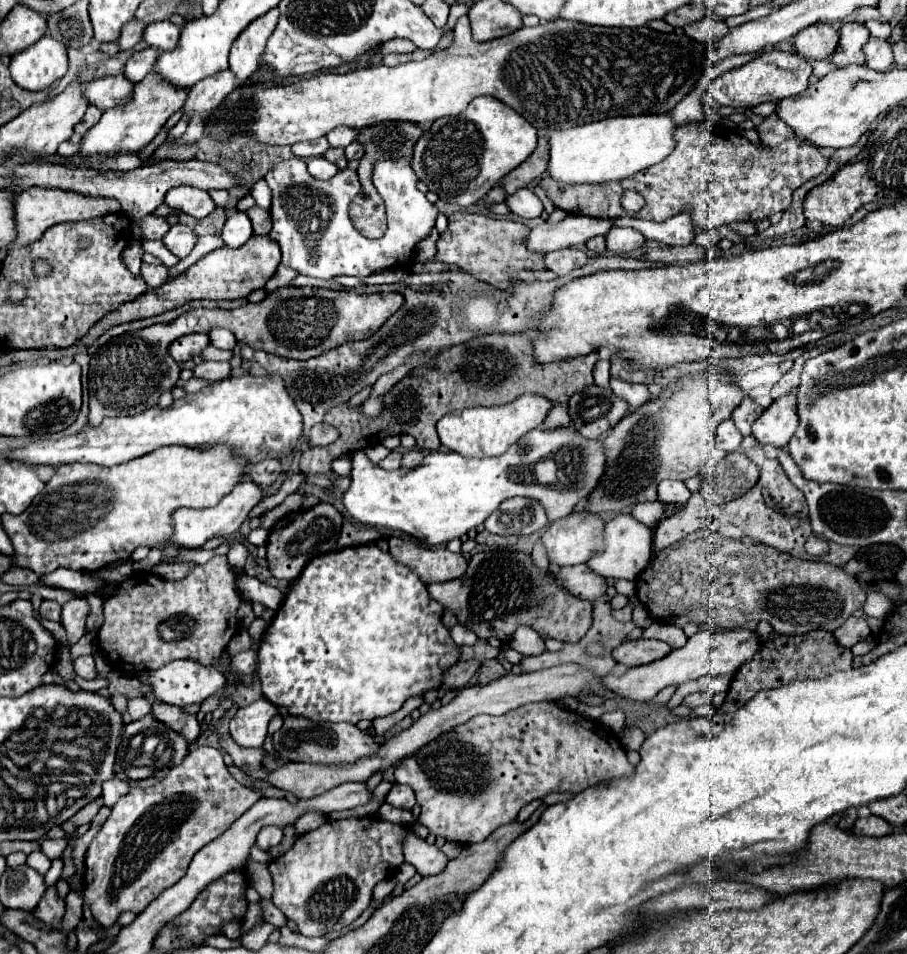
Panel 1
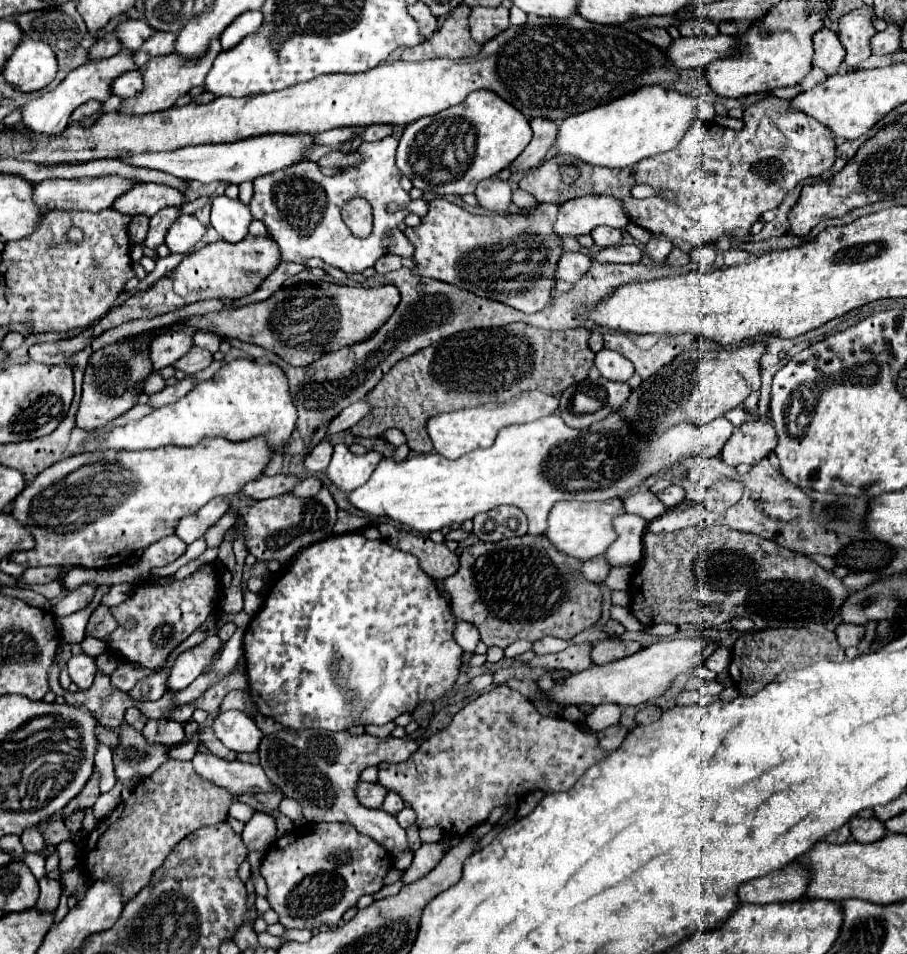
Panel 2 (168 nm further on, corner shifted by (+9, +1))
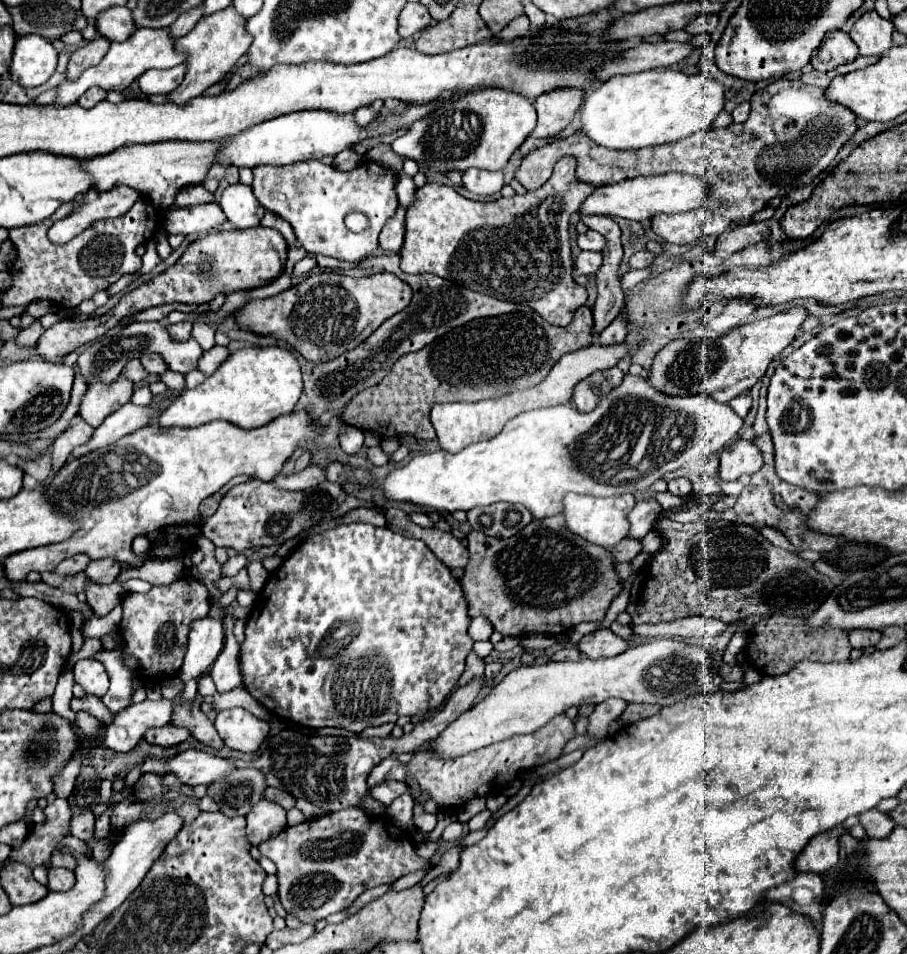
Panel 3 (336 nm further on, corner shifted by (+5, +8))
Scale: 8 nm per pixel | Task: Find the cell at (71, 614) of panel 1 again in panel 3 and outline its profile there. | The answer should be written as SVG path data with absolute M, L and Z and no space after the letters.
M111 558L93 560L85 568L87 578L91 582L95 582L95 584L111 584L111 582L115 582L115 578L117 578L119 572L121 572L121 564L117 560L111 560Z

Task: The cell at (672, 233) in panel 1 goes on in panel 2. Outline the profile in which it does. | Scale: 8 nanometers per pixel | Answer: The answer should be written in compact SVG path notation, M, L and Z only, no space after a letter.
M653 235L645 246L644 253L655 263L661 263L673 249L673 243L665 235Z

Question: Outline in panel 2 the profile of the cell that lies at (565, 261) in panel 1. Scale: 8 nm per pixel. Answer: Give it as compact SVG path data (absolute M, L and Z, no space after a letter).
M563 253L555 277L567 283L577 283L591 267L591 257L585 253Z

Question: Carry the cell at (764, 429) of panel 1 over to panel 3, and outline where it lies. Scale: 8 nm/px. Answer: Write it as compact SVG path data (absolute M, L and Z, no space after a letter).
M735 440L729 448L721 452L719 476L725 480L735 480L741 474L753 474L763 466L763 454L755 446L755 440Z

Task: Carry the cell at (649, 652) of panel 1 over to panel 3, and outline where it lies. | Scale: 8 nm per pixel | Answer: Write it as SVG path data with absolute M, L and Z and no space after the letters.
M595 630L581 638L579 650L587 658L605 658L605 656L617 656L629 648L629 642L615 636L611 630Z

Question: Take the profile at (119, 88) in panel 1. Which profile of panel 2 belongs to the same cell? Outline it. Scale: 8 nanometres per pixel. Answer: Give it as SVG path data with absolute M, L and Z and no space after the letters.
M129 71L129 73L117 77L117 79L111 83L113 95L117 95L117 97L121 97L121 99L139 95L139 93L141 93L141 87L143 87L143 79L141 79L141 73L139 73L139 71Z

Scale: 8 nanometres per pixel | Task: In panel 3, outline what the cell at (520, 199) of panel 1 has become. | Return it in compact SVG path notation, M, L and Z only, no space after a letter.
M469 168L469 172L463 172L463 184L473 194L481 196L493 196L501 192L503 188L503 172L489 172L479 168Z

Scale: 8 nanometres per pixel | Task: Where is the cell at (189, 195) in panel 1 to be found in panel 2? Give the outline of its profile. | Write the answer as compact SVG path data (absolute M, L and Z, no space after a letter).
M137 183L129 193L121 195L115 203L113 209L123 213L123 215L155 215L161 207L169 205L185 205L189 199L167 185L157 185L157 183Z

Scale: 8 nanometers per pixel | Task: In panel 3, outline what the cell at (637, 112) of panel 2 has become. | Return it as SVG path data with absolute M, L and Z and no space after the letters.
M647 70L639 74L613 76L597 90L585 94L581 104L581 132L587 134L595 144L601 144L609 150L639 150L647 146L661 146L669 142L677 142L681 138L691 136L693 132L705 130L713 124L715 116L723 110L723 86L715 82L707 74L687 76L675 70Z

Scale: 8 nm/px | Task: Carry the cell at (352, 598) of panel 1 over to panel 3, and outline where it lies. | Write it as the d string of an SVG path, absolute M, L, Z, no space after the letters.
M361 522L343 524L305 540L261 588L245 626L245 642L241 644L239 668L241 668L243 684L249 690L249 694L271 714L293 720L309 728L333 726L333 728L345 728L351 732L363 732L369 726L395 722L399 718L399 710L401 710L401 716L413 716L413 714L423 716L427 710L439 708L443 700L449 698L459 676L463 674L465 658L473 646L473 640L467 634L469 620L471 618L467 614L467 602L463 598L463 590L459 582L451 576L451 570L443 562L439 562L435 554L421 540L407 538L403 534L391 532L389 528L377 528L371 524L361 524Z

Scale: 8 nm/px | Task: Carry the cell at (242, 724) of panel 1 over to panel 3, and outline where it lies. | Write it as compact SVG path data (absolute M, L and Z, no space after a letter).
M245 708L217 712L215 728L225 746L241 752L255 752L269 734L269 724L265 720L259 720Z

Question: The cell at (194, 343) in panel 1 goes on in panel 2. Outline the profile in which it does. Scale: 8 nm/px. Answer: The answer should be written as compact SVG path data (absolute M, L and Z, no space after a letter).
M177 329L177 331L171 331L171 333L155 335L151 339L151 345L149 345L149 359L153 363L153 369L159 371L163 367L173 365L191 347L193 347L193 337L191 337L189 331Z

